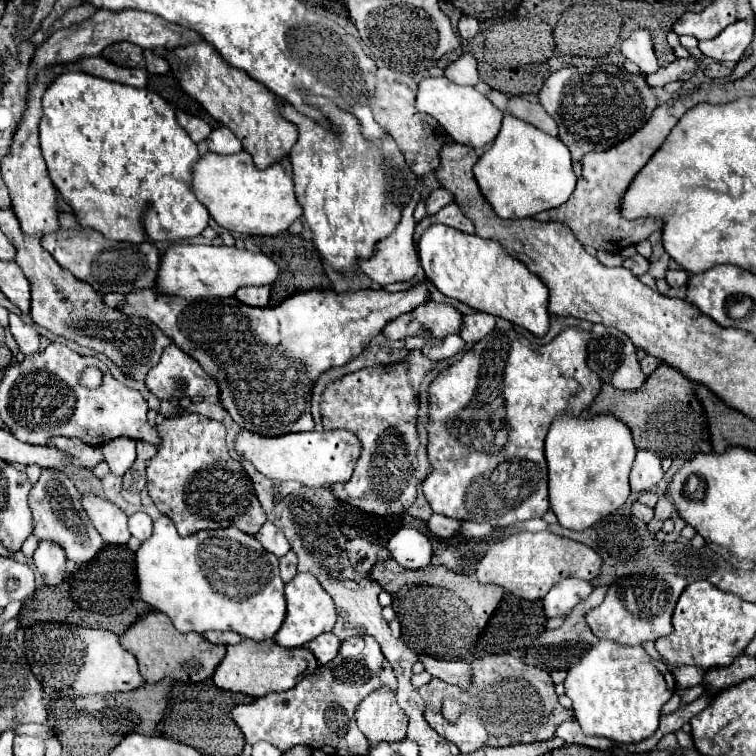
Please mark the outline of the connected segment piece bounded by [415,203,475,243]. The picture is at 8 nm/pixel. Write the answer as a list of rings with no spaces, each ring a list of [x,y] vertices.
[[[451,203],[451,205],[447,205],[445,209],[441,209],[439,213],[431,215],[431,217],[425,217],[423,221],[417,223],[417,227],[415,227],[415,243],[419,241],[421,231],[427,229],[429,225],[433,225],[433,223],[443,223],[443,225],[455,227],[455,229],[465,231],[465,233],[475,233],[475,225],[465,217],[463,209],[461,209],[457,203]]]

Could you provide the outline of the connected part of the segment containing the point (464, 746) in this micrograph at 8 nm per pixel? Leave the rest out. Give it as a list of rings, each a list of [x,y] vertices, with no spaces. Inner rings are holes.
[[[509,653],[475,659],[471,661],[471,665],[475,675],[473,687],[469,691],[461,691],[441,679],[431,679],[427,685],[419,687],[419,693],[427,705],[425,719],[441,737],[455,743],[461,753],[475,753],[485,745],[505,747],[517,743],[547,741],[555,735],[559,723],[573,719],[573,711],[565,709],[559,703],[555,685],[547,671],[533,665],[525,665],[519,657],[513,657]],[[447,695],[459,697],[465,705],[461,721],[457,721],[455,725],[441,721],[441,701]]]

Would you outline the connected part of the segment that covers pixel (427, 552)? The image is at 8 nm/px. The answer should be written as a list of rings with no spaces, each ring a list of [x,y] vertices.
[[[413,527],[399,529],[389,539],[387,549],[391,551],[391,557],[405,569],[423,569],[425,565],[429,565],[433,555],[427,535],[419,533]]]

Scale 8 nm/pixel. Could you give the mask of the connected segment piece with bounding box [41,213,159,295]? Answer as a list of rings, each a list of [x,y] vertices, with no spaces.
[[[59,213],[61,229],[57,233],[51,233],[41,239],[41,247],[47,249],[53,259],[73,273],[79,281],[89,283],[99,293],[133,293],[145,287],[155,287],[157,271],[159,271],[159,251],[153,243],[141,243],[137,245],[135,253],[129,259],[129,251],[125,243],[109,241],[99,231],[81,227],[77,217],[73,213]]]

